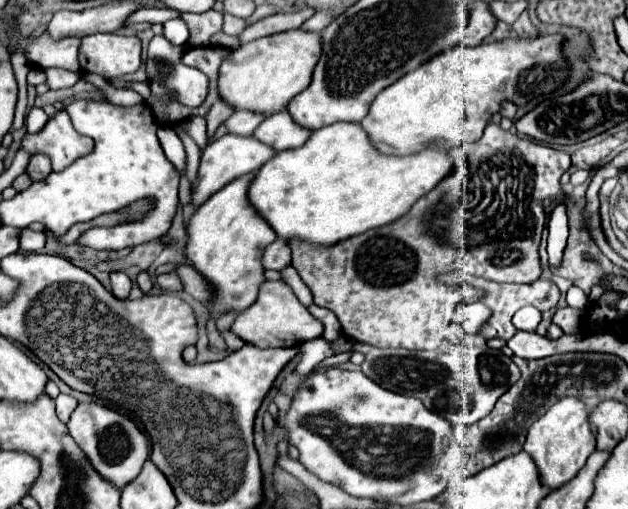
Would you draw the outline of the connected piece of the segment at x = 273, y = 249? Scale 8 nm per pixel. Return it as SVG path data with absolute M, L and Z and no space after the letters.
M275 240L273 244L269 244L263 252L263 268L265 270L283 270L285 266L291 264L291 248L287 244L287 240Z

